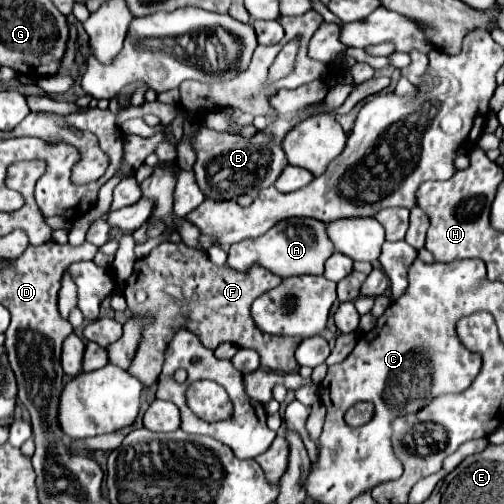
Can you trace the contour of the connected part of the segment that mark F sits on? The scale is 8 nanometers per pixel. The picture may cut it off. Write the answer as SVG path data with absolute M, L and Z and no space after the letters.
M161 242L157 248L151 250L149 256L139 258L135 262L135 272L127 280L125 292L123 292L125 298L127 298L129 310L135 316L145 316L145 312L149 312L153 316L153 324L149 324L149 328L145 328L145 332L141 332L141 344L137 346L137 356L133 358L133 364L129 366L129 374L137 376L145 390L151 384L155 384L159 380L159 374L161 374L165 346L169 344L169 338L173 338L173 334L181 328L197 334L205 348L215 350L223 342L229 342L229 344L235 344L235 346L241 346L241 348L253 348L253 350L259 352L261 366L265 370L295 372L297 370L295 348L303 338L299 338L299 336L269 336L269 334L261 332L251 318L253 300L259 298L263 292L279 286L279 284L281 284L281 278L273 272L267 272L261 266L251 266L247 272L235 272L229 266L215 266L209 258L205 260L205 256L199 250L193 250L193 248L185 246L183 242L179 242L179 244Z

